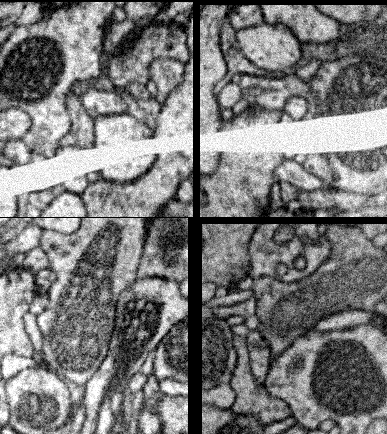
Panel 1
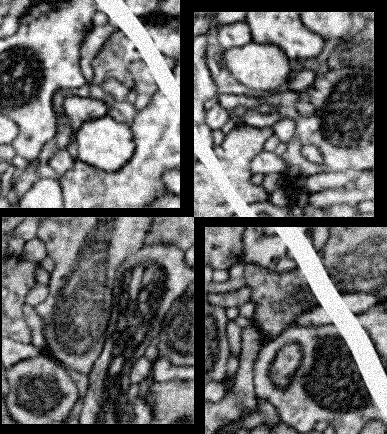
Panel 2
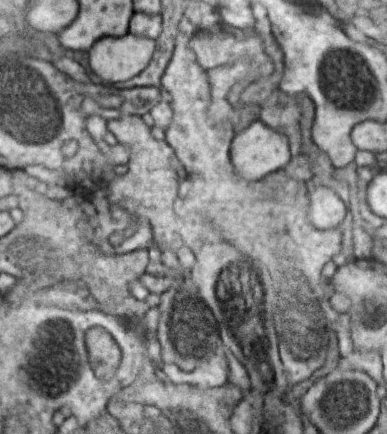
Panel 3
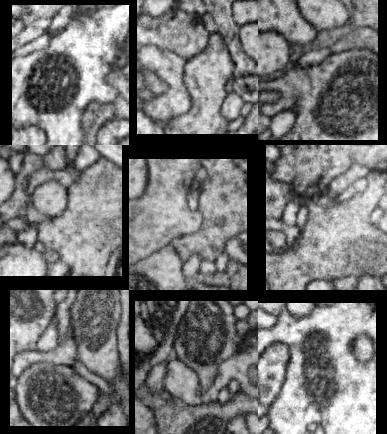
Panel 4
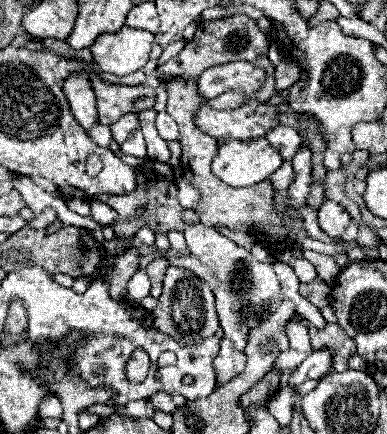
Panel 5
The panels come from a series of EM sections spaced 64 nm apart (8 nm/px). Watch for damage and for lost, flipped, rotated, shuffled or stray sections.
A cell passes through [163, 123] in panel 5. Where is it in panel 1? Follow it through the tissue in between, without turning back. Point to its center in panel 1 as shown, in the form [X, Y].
[229, 96]

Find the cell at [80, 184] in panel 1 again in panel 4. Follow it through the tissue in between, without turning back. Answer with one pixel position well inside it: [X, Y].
[87, 156]

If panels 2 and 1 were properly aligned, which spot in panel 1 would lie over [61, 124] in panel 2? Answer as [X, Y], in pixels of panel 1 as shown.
[76, 120]

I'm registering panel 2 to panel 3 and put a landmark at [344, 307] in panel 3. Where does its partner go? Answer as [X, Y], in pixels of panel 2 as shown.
[34, 302]

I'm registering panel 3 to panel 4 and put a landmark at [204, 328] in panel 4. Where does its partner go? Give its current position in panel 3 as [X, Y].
[188, 317]

